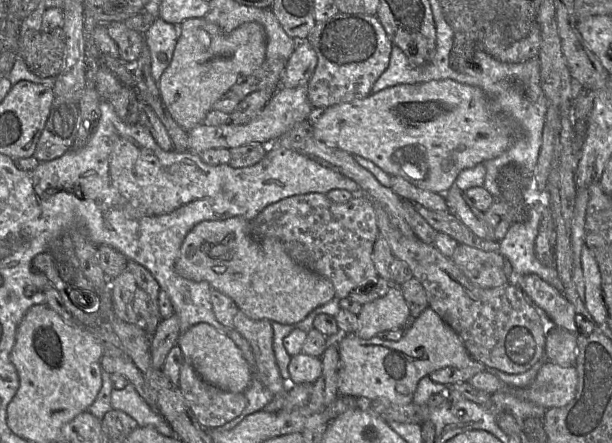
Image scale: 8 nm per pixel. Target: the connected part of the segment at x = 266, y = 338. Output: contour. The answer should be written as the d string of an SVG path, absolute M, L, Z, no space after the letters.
M239 310L234 317L234 329L248 341L252 348L255 373L260 382L273 396L284 392L285 380L280 374L273 351L271 321L251 319Z

